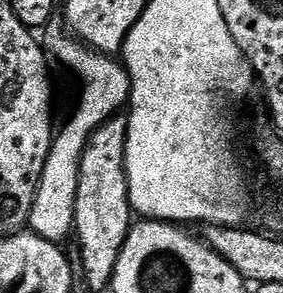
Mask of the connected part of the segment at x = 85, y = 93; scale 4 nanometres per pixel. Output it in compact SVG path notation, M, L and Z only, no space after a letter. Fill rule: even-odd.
M61 26L49 28L51 39L48 51L55 60L59 59L76 78L82 82L82 96L70 115L66 124L54 136L54 144L48 153L48 161L44 165L42 180L34 198L34 208L30 214L29 230L41 239L50 243L61 244L62 239L71 238L74 230L74 206L76 205L76 189L80 177L80 161L92 132L104 120L127 106L130 98L130 76L126 74L123 64L99 52L90 50L77 38L62 36Z

